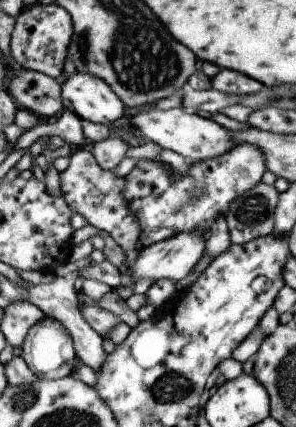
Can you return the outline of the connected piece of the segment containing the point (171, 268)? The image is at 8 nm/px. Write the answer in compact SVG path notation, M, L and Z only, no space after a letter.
M193 229L182 233L177 233L171 238L156 242L143 248L132 267L126 268L132 278L133 284L137 278L150 278L151 280L171 279L180 281L185 278L195 266L196 262L204 256L207 238L204 232Z

